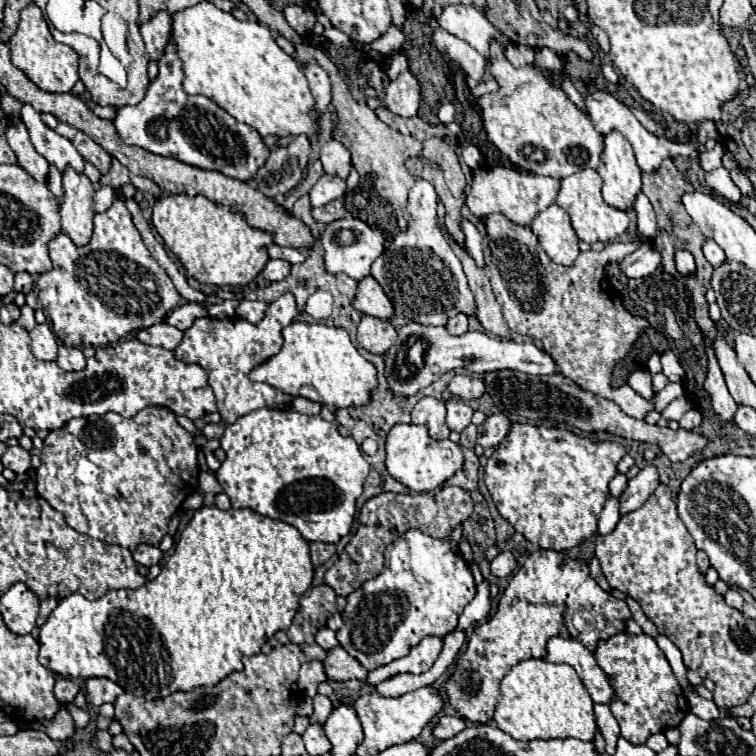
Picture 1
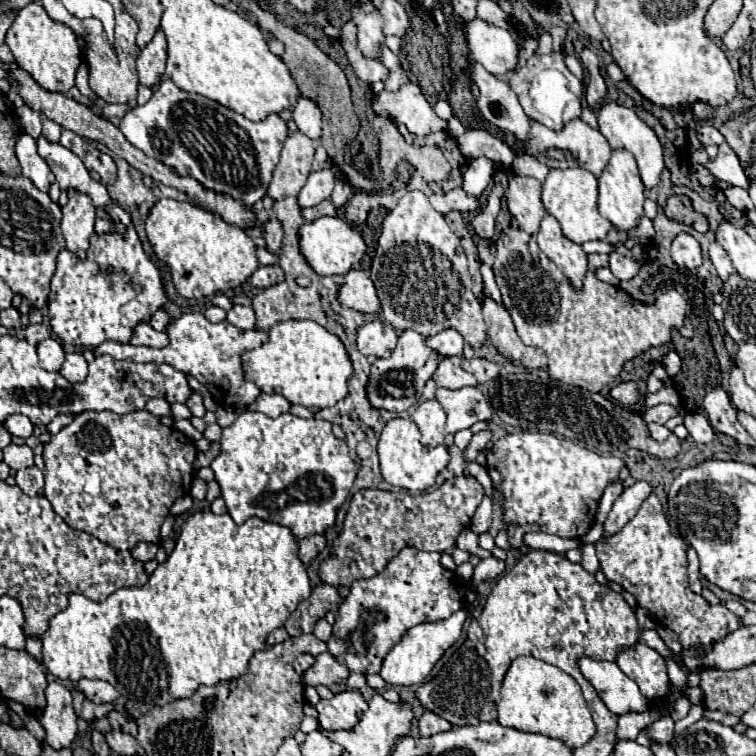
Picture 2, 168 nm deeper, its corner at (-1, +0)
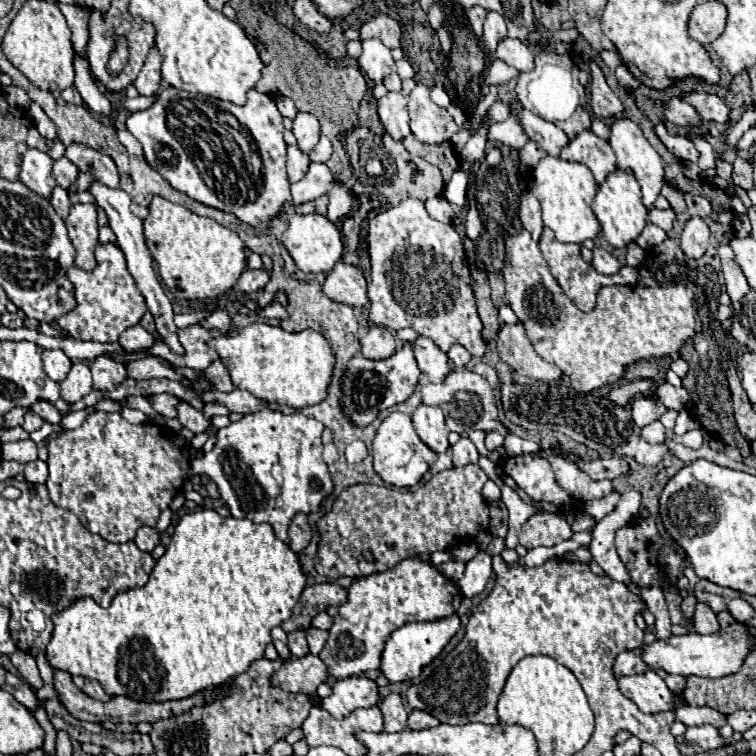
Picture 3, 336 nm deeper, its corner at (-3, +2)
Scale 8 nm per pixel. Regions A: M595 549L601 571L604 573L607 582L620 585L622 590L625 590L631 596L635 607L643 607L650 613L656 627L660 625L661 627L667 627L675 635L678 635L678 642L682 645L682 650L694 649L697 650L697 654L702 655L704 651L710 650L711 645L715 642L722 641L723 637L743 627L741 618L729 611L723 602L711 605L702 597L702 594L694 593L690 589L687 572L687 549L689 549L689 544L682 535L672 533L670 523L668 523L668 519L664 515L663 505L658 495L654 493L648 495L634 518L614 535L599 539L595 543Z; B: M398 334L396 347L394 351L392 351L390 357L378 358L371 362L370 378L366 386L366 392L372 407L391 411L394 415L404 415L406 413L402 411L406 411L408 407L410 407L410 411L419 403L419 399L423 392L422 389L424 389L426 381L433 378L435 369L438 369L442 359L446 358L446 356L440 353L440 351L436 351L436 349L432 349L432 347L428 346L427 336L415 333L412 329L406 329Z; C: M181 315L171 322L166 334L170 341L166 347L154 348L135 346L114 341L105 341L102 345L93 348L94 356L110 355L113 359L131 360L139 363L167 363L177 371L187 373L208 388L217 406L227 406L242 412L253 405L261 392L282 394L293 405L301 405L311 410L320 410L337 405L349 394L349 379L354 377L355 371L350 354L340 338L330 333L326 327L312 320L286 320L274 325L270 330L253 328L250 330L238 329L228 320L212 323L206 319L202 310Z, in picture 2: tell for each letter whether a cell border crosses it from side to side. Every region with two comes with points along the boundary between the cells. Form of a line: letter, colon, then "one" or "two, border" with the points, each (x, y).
A: one
B: one
C: two, border (267, 331), (265, 342), (246, 350), (241, 355), (243, 376), (251, 380), (260, 392)

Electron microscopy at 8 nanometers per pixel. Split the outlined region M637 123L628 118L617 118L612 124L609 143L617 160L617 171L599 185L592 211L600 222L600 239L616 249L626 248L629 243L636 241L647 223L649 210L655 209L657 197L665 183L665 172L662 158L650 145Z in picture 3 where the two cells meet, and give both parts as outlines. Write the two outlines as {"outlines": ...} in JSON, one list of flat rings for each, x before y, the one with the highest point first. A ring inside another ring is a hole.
{"outlines":[[[617,118,610,129,609,143,616,156,617,169,634,176,634,179,638,181,641,187,642,204,646,209,654,210,657,197,661,195,660,191,665,183,665,172,662,158,654,150,654,147,650,145,651,143,648,142,648,139,638,126,631,119]],[[617,169,605,179,603,185,599,185,594,202,592,202,592,211,596,219,600,222,600,239,604,243,616,249,626,248,629,243,636,241,647,223,649,210,642,204,641,187,634,179,633,175,626,171]]]}

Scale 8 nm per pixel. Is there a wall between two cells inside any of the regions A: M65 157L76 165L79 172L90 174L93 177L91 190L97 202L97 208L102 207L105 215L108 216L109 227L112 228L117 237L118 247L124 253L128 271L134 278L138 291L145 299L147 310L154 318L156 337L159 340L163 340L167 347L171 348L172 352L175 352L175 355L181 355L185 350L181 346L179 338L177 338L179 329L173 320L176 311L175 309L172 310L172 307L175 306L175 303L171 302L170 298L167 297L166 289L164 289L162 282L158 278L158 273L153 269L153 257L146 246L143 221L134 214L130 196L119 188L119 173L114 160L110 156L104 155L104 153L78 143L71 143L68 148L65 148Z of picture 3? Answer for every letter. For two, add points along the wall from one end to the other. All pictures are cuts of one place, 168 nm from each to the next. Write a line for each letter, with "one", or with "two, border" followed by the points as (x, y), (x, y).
A: two, border (93, 182), (103, 183), (111, 188), (118, 188)

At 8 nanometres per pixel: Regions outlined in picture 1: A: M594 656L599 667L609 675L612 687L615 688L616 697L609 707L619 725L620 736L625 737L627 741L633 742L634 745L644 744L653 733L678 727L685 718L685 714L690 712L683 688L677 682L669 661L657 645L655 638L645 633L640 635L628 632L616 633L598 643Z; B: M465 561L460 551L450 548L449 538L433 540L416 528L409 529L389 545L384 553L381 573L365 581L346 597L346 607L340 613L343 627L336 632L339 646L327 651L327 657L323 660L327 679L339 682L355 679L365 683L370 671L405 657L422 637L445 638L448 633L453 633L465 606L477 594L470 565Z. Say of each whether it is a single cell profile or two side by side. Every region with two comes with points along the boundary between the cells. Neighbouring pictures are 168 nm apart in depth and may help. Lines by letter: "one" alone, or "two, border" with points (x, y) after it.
A: one
B: two, border (339, 646), (356, 658), (369, 671)

